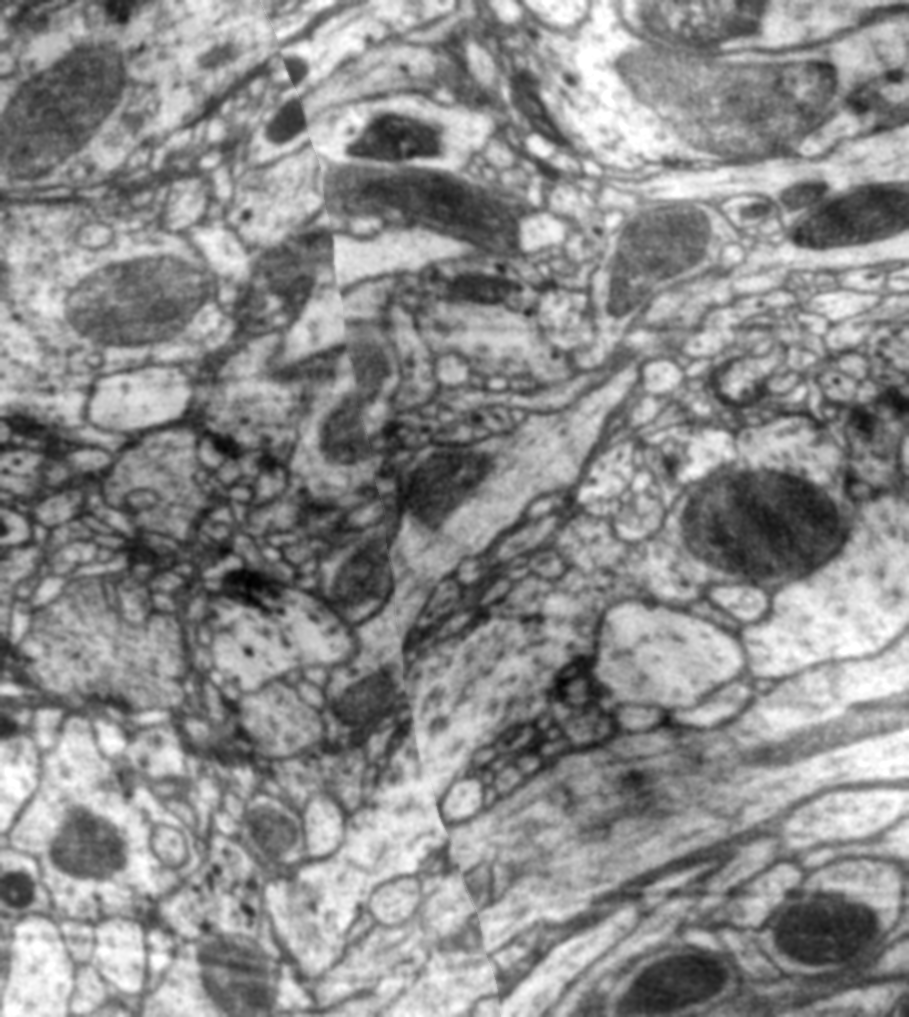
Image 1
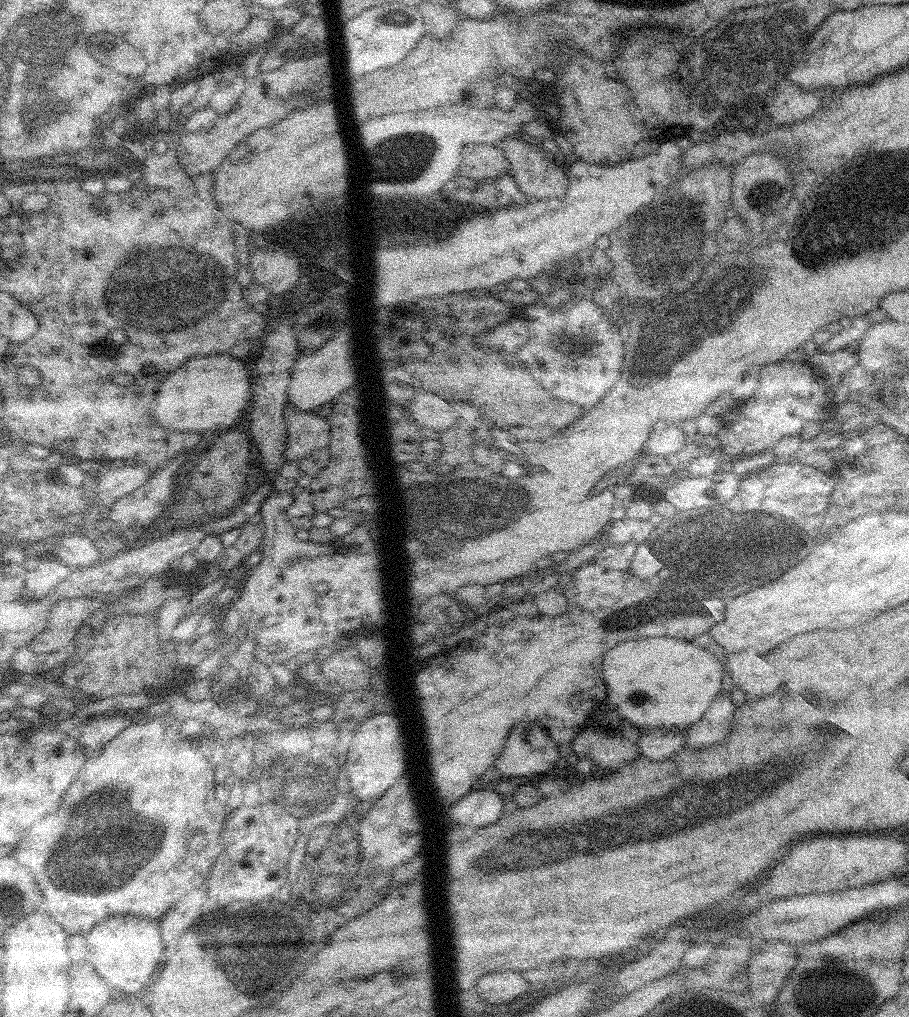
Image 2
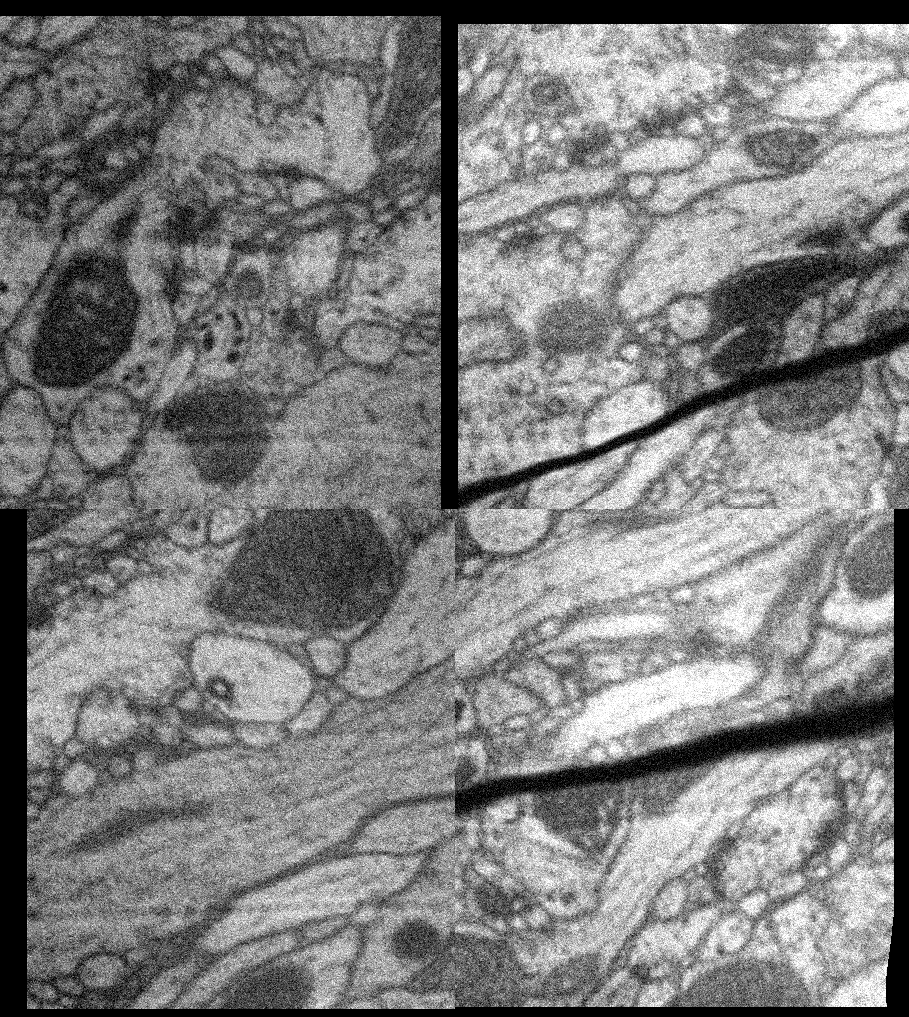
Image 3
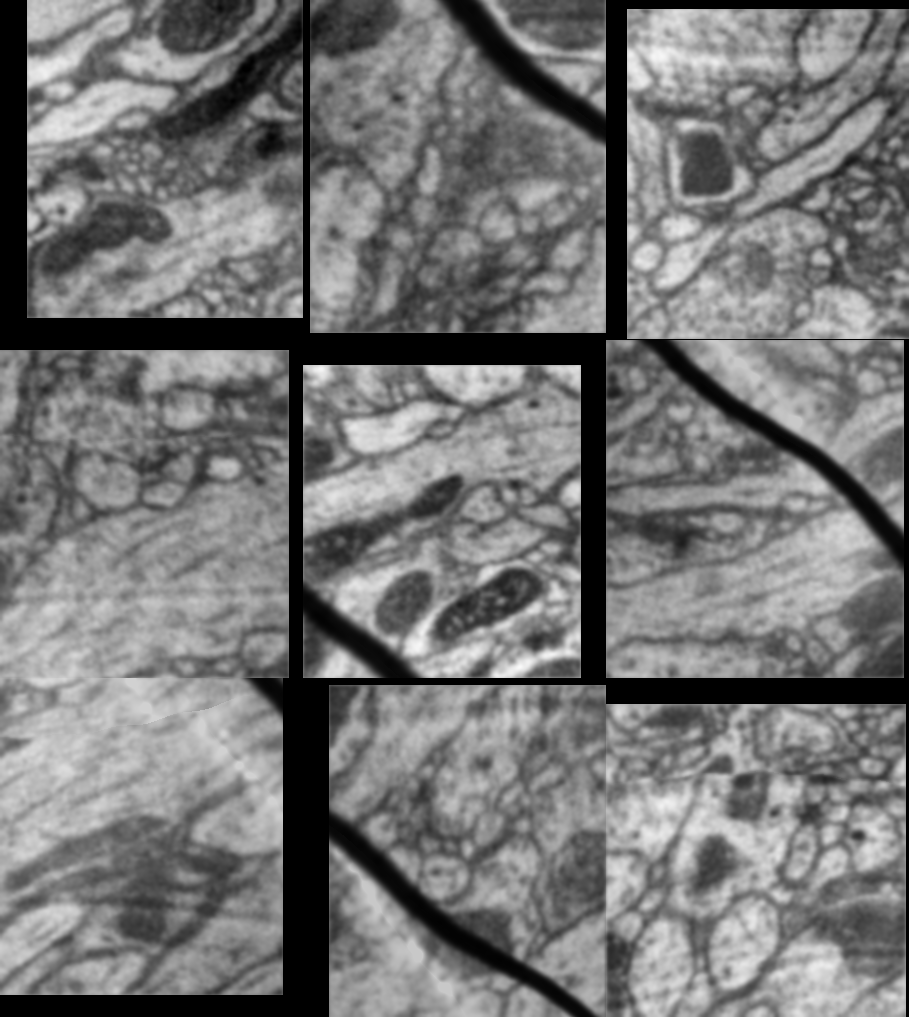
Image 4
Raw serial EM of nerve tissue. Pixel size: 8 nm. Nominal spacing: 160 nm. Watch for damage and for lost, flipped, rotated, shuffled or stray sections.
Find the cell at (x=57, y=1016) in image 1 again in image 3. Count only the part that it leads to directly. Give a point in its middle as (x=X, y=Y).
(x=24, y=436)

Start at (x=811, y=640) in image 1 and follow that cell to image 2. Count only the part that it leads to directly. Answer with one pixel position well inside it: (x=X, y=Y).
(x=877, y=560)

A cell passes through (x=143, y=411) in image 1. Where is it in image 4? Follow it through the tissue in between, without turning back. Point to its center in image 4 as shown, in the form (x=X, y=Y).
(x=833, y=38)

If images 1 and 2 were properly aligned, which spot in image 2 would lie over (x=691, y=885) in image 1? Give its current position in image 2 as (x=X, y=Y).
(x=712, y=936)

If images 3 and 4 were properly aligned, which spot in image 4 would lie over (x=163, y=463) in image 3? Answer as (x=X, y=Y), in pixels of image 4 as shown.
(x=800, y=982)

